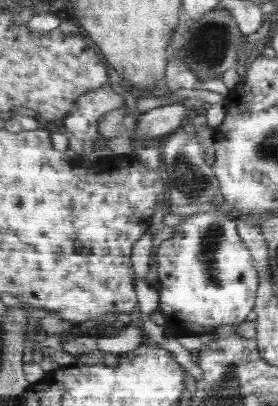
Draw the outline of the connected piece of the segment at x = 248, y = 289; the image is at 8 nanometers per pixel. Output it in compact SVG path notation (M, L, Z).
M197 211L197 213L193 213L193 215L185 215L184 220L175 227L172 237L162 241L161 245L154 249L154 256L157 256L157 260L153 261L152 268L155 274L157 274L157 279L160 283L158 291L159 306L157 309L164 315L169 328L177 333L175 336L203 335L203 333L214 331L214 329L222 325L238 325L245 321L248 313L255 307L256 293L258 290L258 273L253 265L253 258L251 257L249 248L239 237L238 224L234 222L234 216L225 214L225 212L221 211L209 211L209 213L206 211Z

